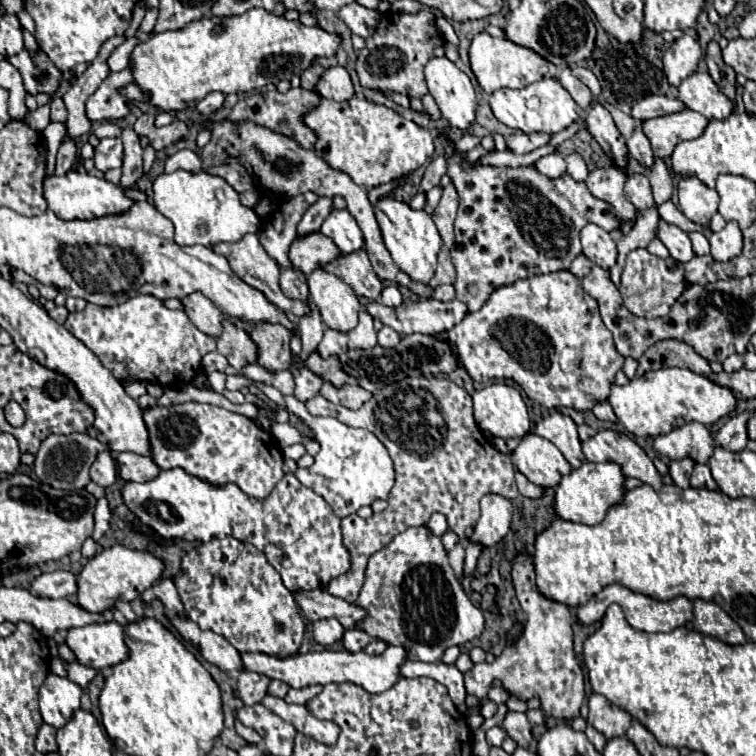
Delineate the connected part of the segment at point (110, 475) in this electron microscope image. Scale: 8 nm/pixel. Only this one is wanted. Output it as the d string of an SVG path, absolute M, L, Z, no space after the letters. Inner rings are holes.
M102 451L90 467L90 479L100 487L110 487L112 483L116 483L116 475L118 467L114 457L110 455L110 451Z

